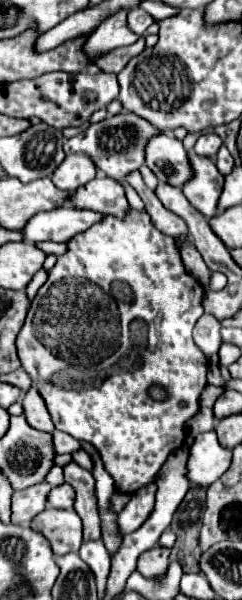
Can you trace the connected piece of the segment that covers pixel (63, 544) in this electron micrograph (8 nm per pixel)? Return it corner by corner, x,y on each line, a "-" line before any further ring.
47,508
31,520
31,528
41,532
49,540
55,556
77,552
81,546
83,526
81,518
73,508
71,510

